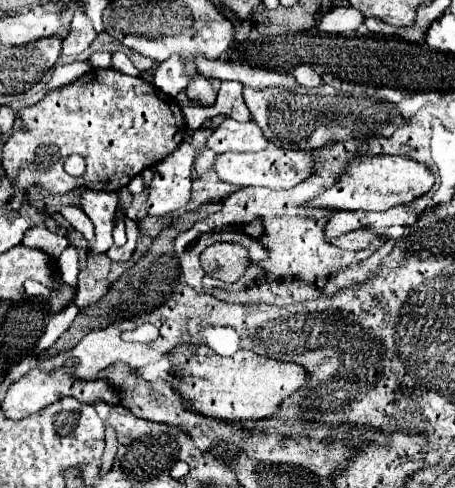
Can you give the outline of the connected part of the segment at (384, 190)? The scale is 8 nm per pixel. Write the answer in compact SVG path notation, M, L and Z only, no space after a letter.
M380 156L380 158L354 158L350 174L344 174L330 190L316 198L316 206L328 206L334 210L388 210L402 206L414 198L424 196L434 186L436 178L432 170L418 162L402 156Z

